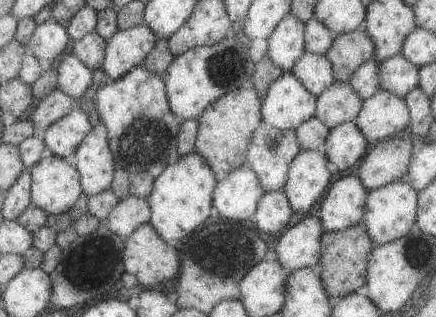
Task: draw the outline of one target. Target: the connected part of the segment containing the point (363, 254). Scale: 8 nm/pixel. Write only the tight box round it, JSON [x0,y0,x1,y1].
[316,224,372,301]

